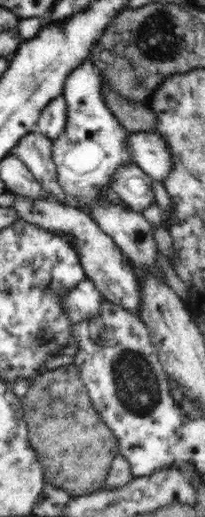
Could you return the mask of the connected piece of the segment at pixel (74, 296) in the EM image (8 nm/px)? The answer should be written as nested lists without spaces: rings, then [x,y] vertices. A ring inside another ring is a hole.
[[[92,280],[79,282],[62,295],[61,306],[71,315],[71,321],[90,320],[99,315],[102,293]]]

